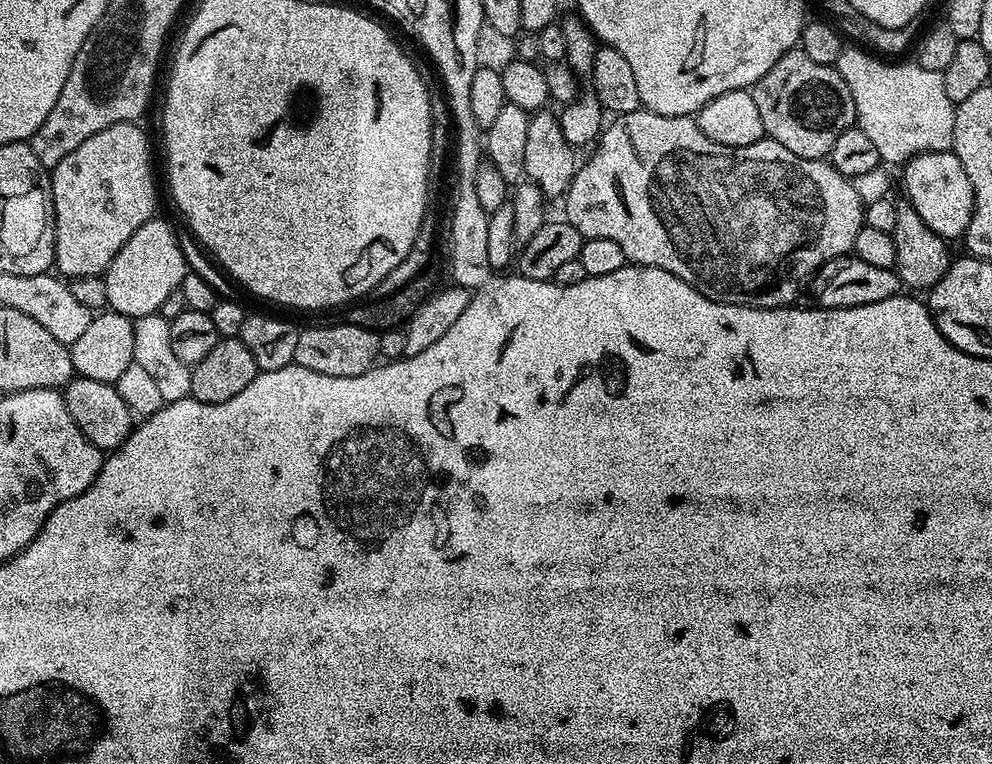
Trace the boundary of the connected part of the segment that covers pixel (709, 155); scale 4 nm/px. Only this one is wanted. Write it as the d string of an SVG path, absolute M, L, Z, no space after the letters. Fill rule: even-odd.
M637 110L625 112L613 120L616 121L612 125L609 123L598 137L600 149L585 164L583 161L577 167L572 185L562 200L563 215L581 236L610 238L610 242L618 242L618 246L622 246L625 261L642 268L666 270L712 300L751 308L787 307L795 301L793 299L800 290L800 284L807 279L809 281L823 264L836 256L849 255L854 246L854 238L858 238L858 230L864 228L864 200L858 194L855 183L832 167L829 161L802 158L771 138L744 147L722 146L714 142L714 138L706 138L692 116L663 116L647 110Z

